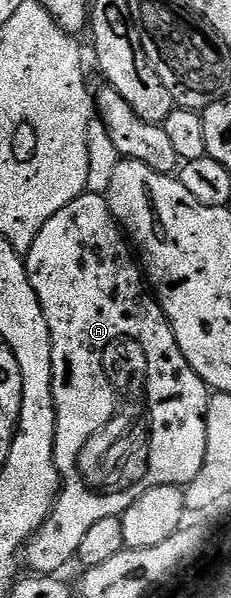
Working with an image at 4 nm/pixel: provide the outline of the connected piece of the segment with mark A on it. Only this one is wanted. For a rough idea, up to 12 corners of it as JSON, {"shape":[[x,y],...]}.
{"shape":[[105,197],[24,255],[52,340],[34,574],[204,464],[212,391]]}

